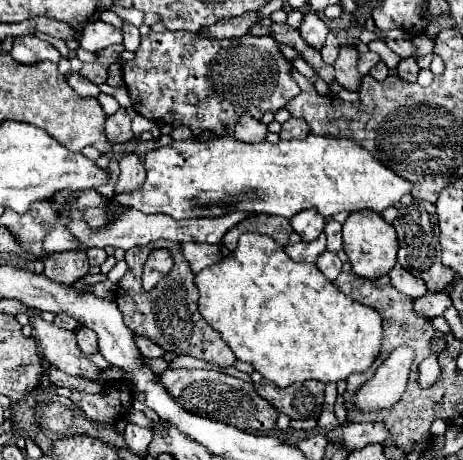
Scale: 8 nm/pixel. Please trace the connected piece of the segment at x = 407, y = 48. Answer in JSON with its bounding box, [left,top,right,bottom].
[386,39,416,59]

